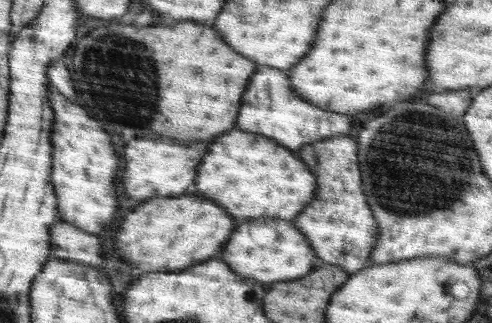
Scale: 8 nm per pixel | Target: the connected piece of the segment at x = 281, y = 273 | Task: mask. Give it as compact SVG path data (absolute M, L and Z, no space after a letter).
M254 221L246 231L246 223L242 223L240 233L232 237L232 245L228 245L224 253L218 253L220 261L227 262L240 277L260 281L262 284L271 285L306 276L314 271L318 255L314 255L314 246L308 245L299 226L296 229L294 225L294 222L290 221Z

